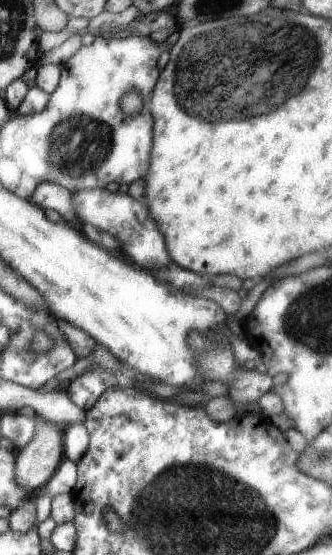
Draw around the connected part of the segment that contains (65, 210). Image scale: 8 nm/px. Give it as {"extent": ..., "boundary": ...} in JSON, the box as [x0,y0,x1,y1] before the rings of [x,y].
{"extent":[31,180,83,228],"boundary":[[[42,180],[39,181],[39,184],[36,184],[31,199],[35,201],[39,208],[47,210],[51,208],[51,210],[55,210],[63,216],[65,220],[71,221],[81,228],[83,224],[76,218],[74,204],[71,204],[72,194],[70,190],[60,184]]]}

